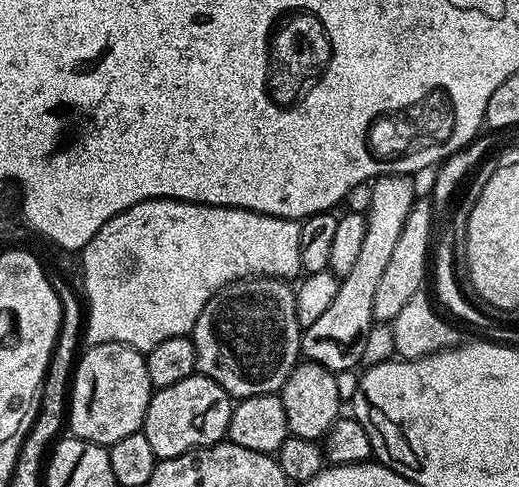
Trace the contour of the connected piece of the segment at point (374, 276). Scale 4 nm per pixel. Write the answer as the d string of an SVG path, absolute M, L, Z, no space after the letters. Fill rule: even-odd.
M383 176L371 186L371 203L365 215L366 226L361 252L357 255L352 271L341 278L337 296L333 296L333 304L329 304L324 314L302 331L301 354L304 359L326 366L332 372L351 370L362 363L366 338L376 321L373 298L377 284L388 266L406 217L417 201L415 190L407 180L403 176Z

